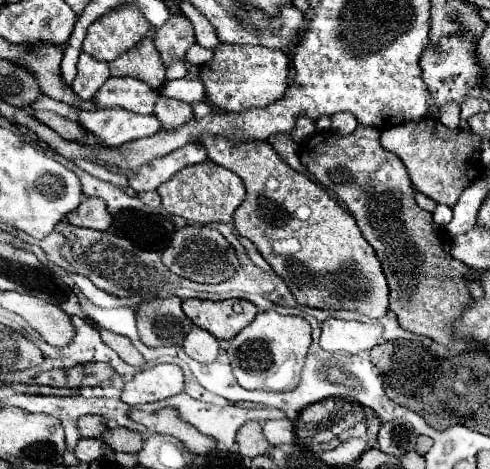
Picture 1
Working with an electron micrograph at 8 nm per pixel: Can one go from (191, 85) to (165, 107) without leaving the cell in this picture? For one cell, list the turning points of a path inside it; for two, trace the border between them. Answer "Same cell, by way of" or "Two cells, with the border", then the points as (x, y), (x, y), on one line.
Two cells, with the border (160, 94), (170, 98), (177, 98), (178, 100), (182, 100), (182, 102), (187, 102), (191, 105)

